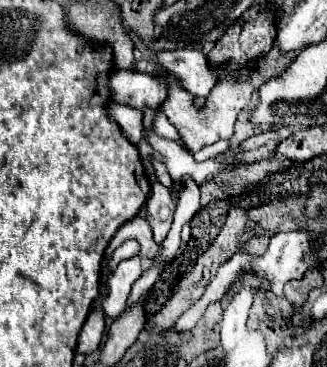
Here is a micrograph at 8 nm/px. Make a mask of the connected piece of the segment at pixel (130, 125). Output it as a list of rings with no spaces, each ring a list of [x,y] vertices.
[[[108,104],[106,110],[108,118],[112,118],[112,122],[120,126],[120,130],[126,134],[128,140],[130,136],[138,136],[138,140],[142,138],[142,114],[138,110],[122,104]]]

